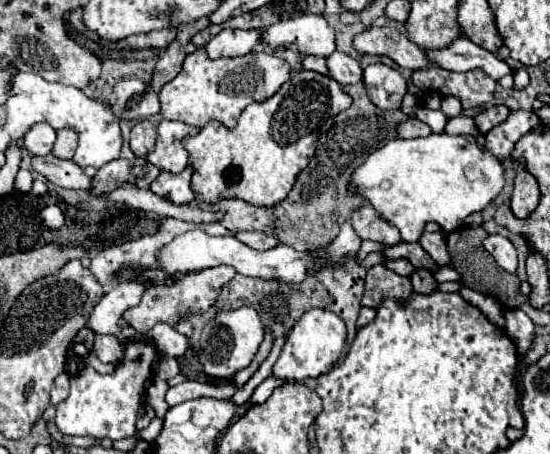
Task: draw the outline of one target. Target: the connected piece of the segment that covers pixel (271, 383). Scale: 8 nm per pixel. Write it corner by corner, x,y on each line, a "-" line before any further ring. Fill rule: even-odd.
270,375
264,383
260,383
256,389
254,389
254,393
252,393
252,397
250,397
250,403
252,405
260,405
260,403
266,403
268,401
268,397
274,393
274,389
278,389
280,385
284,385
284,383
288,383
286,379
276,379
274,375

